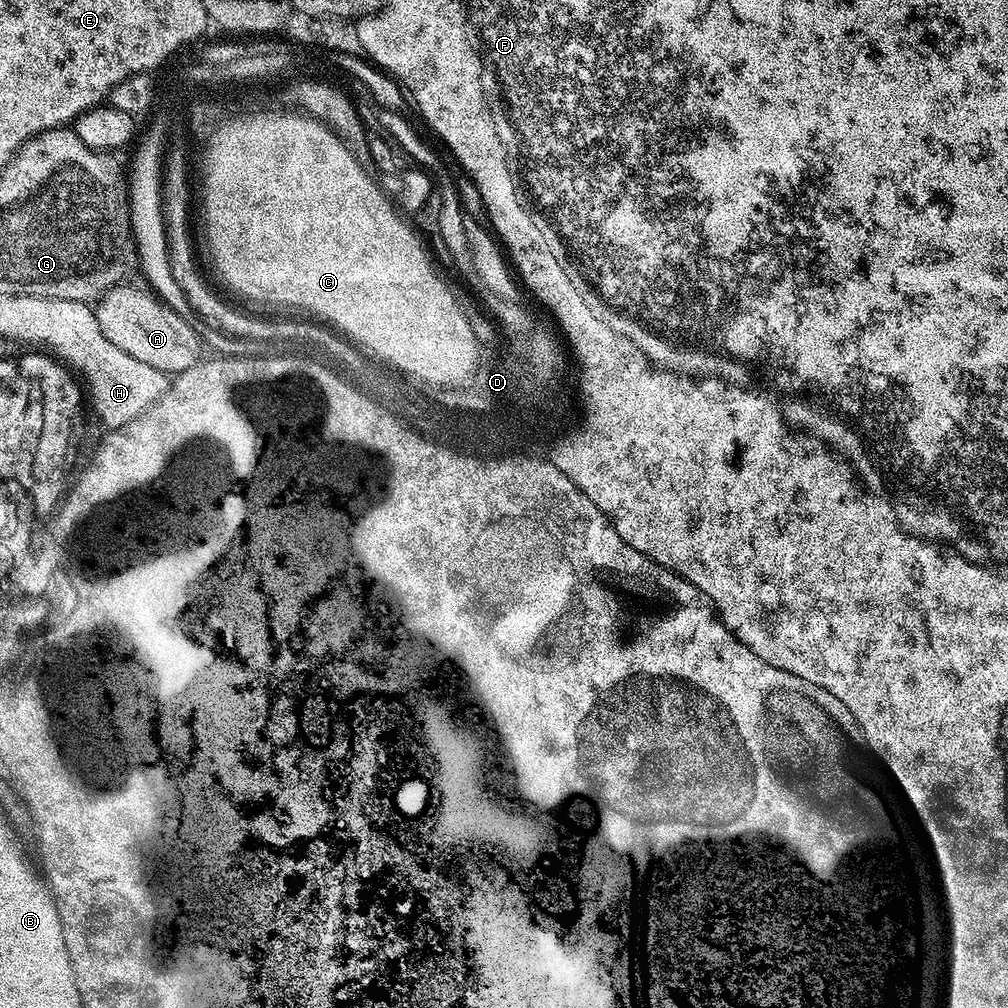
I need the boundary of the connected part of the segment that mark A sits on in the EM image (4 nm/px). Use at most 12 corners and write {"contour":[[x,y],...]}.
{"contour":[[125,282],[95,301],[102,334],[165,374],[202,356],[200,335]]}

